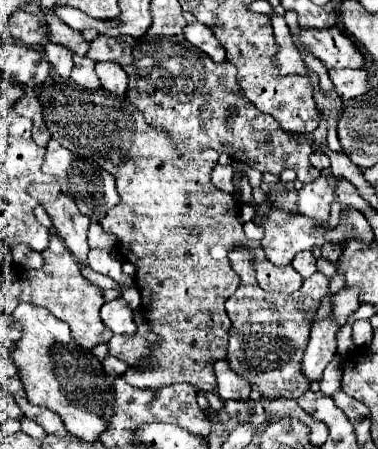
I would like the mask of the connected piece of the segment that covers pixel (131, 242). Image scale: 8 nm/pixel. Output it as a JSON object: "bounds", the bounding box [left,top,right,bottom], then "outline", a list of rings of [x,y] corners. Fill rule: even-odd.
{"bounds":[33,73,303,391],"outline":[[[51,73],[51,77],[33,91],[43,103],[45,123],[53,139],[81,157],[91,157],[117,181],[121,201],[115,209],[107,211],[107,215],[101,219],[101,225],[105,233],[115,235],[119,259],[137,267],[135,285],[141,293],[141,313],[149,323],[149,331],[159,337],[153,343],[153,371],[149,371],[149,363],[143,363],[141,367],[127,371],[123,379],[139,389],[191,383],[205,391],[215,391],[213,365],[215,361],[227,357],[227,339],[231,329],[225,301],[237,291],[241,281],[229,263],[229,253],[235,247],[249,247],[257,281],[265,291],[291,295],[301,287],[303,277],[297,275],[293,265],[273,265],[259,245],[245,243],[249,239],[245,237],[243,225],[239,221],[241,203],[231,193],[221,191],[211,183],[211,171],[219,159],[217,151],[189,151],[185,155],[177,155],[173,141],[159,127],[149,127],[141,111],[129,103],[127,97],[109,95],[105,89],[85,91],[71,79],[61,79]]]}

